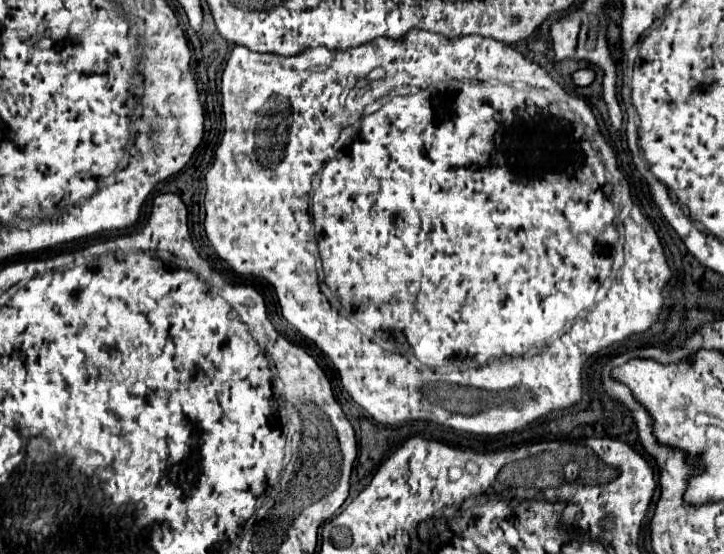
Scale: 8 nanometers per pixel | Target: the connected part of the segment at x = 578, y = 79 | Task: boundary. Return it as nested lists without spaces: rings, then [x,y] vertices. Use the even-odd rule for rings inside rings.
[[[582,68],[582,70],[576,70],[576,72],[572,74],[572,80],[574,80],[574,84],[578,84],[578,86],[590,86],[590,84],[594,82],[594,78],[596,78],[596,74],[594,74],[594,70],[590,70],[590,68]]]

